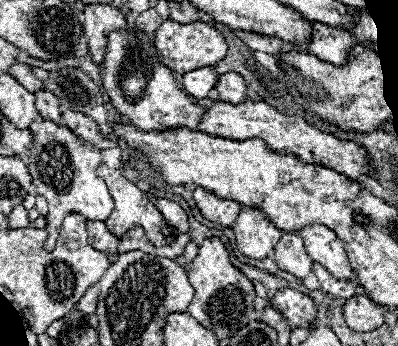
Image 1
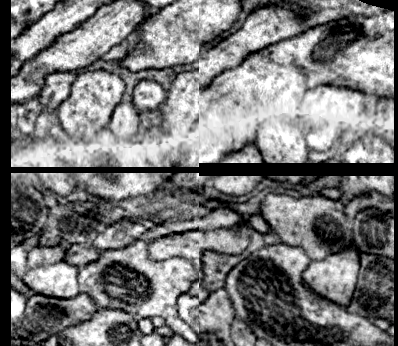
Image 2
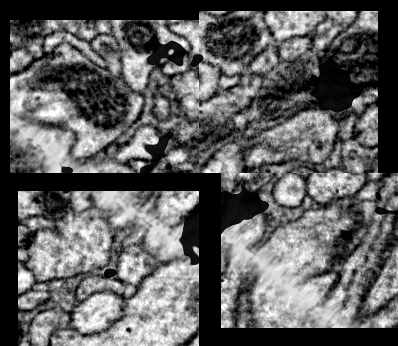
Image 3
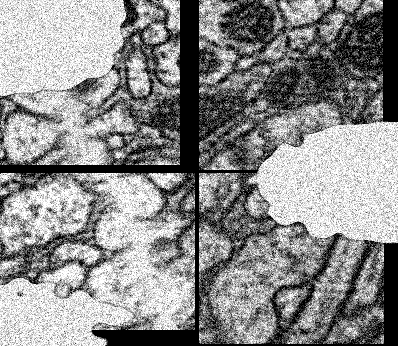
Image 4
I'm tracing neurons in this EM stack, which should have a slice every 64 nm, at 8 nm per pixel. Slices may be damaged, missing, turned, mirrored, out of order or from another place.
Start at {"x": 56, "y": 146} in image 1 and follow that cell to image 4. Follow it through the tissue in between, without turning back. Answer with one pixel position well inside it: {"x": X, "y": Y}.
{"x": 249, "y": 24}

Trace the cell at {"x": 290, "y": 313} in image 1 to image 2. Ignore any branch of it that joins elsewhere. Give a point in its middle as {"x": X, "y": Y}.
{"x": 371, "y": 158}

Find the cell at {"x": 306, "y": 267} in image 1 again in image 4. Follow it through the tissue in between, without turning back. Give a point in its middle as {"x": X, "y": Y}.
{"x": 115, "y": 232}

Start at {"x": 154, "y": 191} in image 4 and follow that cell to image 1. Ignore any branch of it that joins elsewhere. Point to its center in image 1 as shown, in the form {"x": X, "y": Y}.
{"x": 256, "y": 235}

